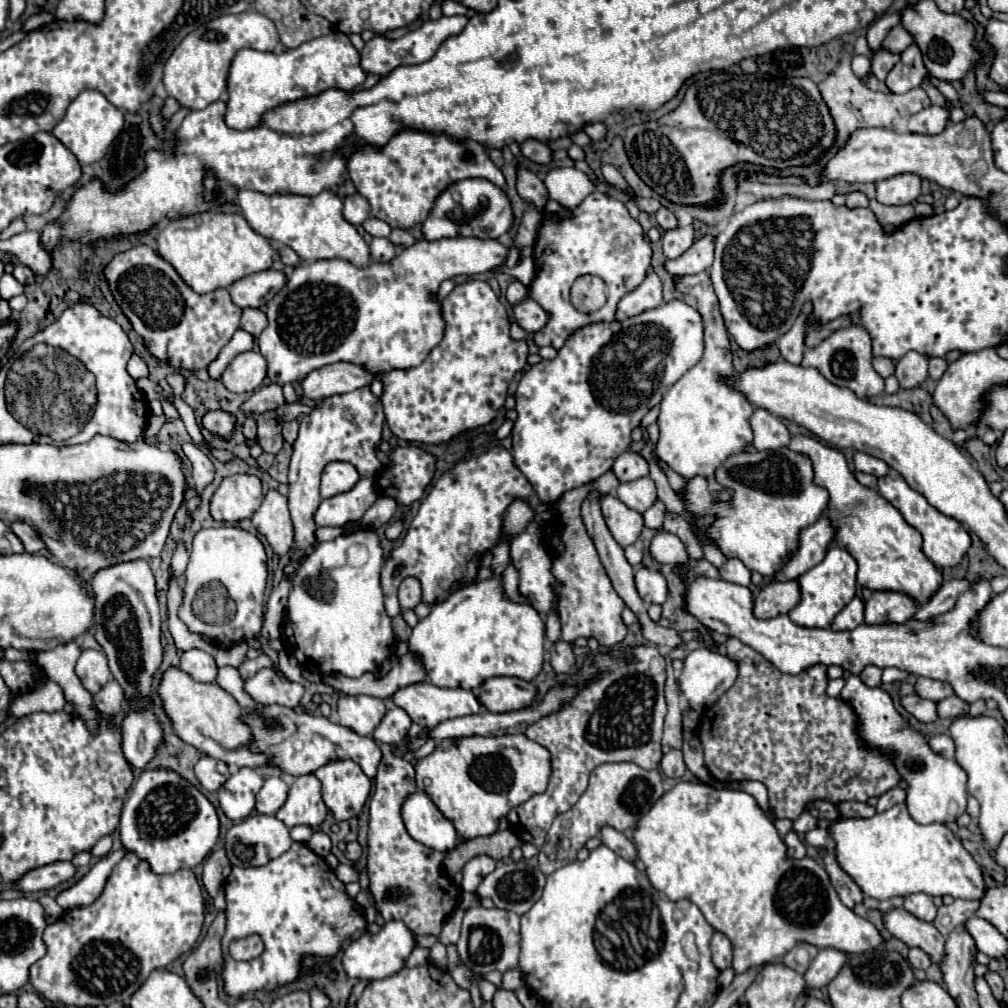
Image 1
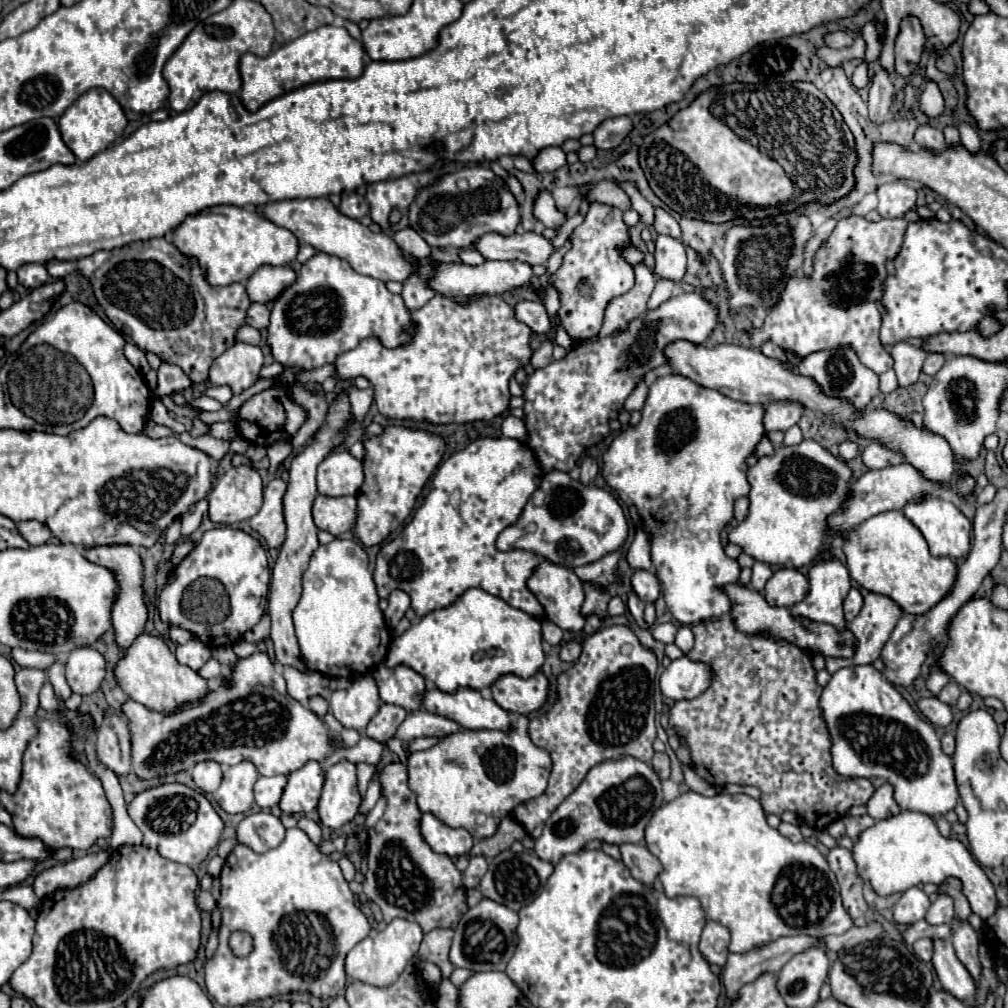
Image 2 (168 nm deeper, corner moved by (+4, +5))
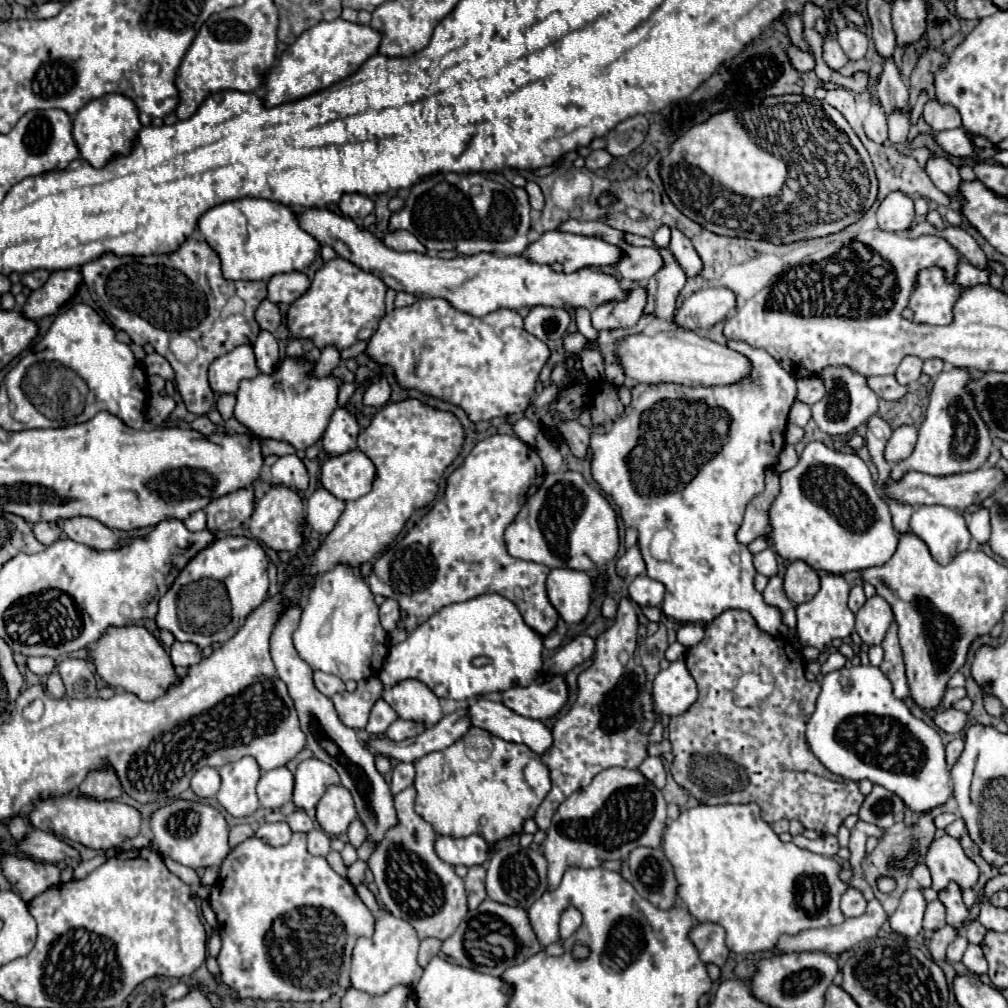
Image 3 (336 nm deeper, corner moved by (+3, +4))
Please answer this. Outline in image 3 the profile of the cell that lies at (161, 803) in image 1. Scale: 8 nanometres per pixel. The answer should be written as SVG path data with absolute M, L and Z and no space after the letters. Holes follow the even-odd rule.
M176 799L174 803L158 809L150 819L150 829L154 833L154 843L158 845L160 853L172 857L174 861L198 869L198 867L212 867L220 865L224 857L230 853L228 845L228 825L220 811L204 803L192 803L184 799Z

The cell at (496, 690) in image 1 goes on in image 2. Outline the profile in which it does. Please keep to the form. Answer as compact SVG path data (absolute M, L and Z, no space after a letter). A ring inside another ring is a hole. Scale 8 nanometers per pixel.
M541 672L533 674L529 680L519 678L515 674L503 674L489 688L493 700L507 712L529 714L539 710L547 698L547 678Z

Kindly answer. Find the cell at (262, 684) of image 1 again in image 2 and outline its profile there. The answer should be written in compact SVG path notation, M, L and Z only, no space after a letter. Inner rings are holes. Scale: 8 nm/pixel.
M287 666L287 694L301 704L307 704L309 698L323 694L327 684L329 684L329 678L319 672L309 676Z

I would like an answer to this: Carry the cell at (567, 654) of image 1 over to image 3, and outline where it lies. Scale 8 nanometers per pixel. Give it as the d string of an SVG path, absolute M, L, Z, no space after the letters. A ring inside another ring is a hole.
M578 635L568 645L564 645L554 657L544 661L544 671L552 673L552 675L564 675L574 665L580 665L586 659L590 659L594 655L594 647L596 647L596 643L592 637Z

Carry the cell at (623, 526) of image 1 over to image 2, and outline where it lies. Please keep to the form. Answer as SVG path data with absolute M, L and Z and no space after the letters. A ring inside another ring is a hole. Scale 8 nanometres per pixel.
M555 470L543 478L535 494L529 498L519 522L499 534L497 550L523 548L555 564L577 568L619 550L627 540L627 534L629 524L625 512L609 490L583 486L569 474Z

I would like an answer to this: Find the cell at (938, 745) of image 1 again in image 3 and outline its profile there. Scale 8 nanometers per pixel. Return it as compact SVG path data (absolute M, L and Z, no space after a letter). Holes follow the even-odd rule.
M956 737L954 741L946 745L946 763L952 767L958 761L958 757L962 755L962 751L964 751L964 739Z

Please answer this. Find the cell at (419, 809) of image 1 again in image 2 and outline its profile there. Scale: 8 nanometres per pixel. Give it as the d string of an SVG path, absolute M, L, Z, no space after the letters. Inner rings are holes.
M431 812L421 814L421 836L431 846L433 852L445 854L451 858L457 858L461 854L467 854L473 846L473 836L463 828L451 828L437 820Z

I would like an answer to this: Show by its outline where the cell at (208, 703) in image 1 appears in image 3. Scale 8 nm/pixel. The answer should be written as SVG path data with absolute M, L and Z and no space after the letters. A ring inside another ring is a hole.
M142 625L108 627L108 631L86 647L94 671L112 687L140 695L144 701L154 701L174 683L174 667L160 641Z

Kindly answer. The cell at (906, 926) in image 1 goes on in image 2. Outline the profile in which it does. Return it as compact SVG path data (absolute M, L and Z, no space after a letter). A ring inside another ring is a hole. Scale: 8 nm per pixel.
M933 940L933 966L941 986L955 998L967 1002L975 996L975 982L965 966L955 958L955 948L949 940Z

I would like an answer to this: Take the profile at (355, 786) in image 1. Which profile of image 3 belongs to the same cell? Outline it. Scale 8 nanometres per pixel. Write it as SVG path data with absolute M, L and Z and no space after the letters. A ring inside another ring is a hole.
M342 785L328 787L326 795L320 799L316 807L316 821L328 835L346 833L348 825L356 819L356 807L352 803L352 795Z

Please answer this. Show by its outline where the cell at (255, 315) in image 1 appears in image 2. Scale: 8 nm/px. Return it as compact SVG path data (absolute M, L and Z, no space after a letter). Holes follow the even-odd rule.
M251 304L245 322L257 330L263 330L269 322L269 308L265 304Z

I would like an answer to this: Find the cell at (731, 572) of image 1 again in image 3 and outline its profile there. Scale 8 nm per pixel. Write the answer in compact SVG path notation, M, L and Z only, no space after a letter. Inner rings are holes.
M766 549L758 555L754 555L754 567L758 573L766 575L766 577L774 577L778 573L778 565L776 565L776 553L772 549Z

